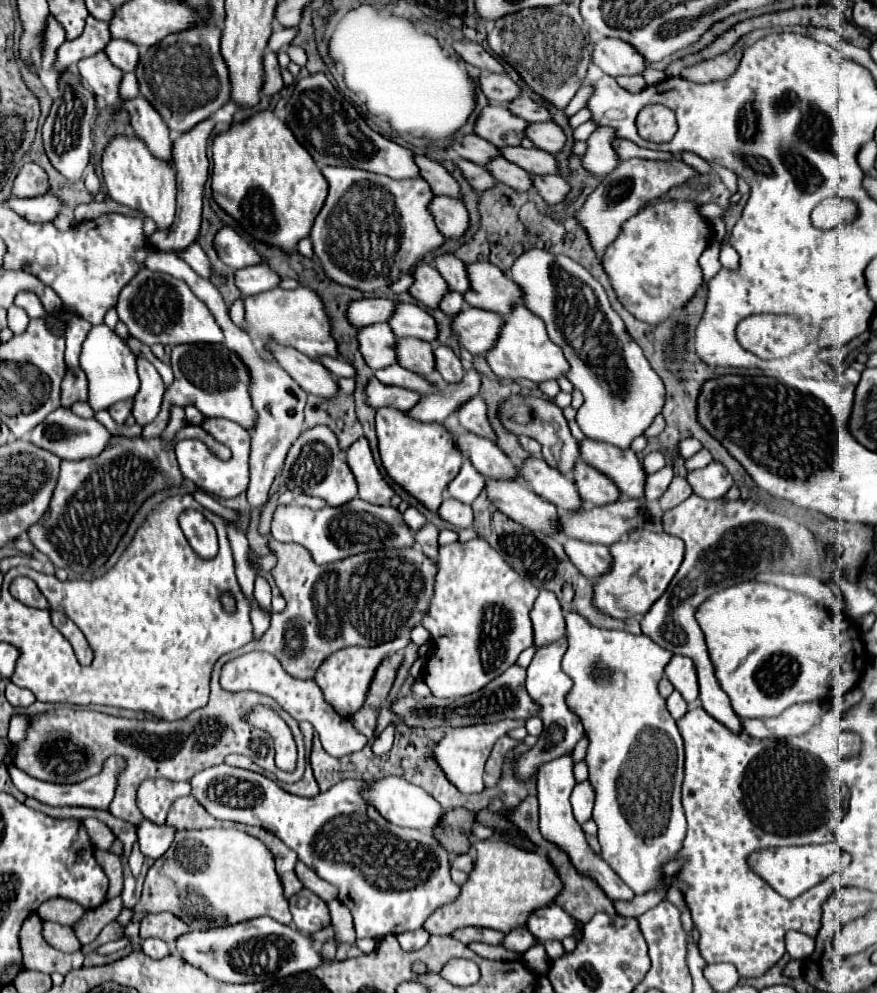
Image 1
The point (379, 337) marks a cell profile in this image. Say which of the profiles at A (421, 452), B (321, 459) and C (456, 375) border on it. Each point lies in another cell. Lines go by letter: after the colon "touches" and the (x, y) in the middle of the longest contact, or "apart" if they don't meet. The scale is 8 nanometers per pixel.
A: apart
B: apart
C: apart

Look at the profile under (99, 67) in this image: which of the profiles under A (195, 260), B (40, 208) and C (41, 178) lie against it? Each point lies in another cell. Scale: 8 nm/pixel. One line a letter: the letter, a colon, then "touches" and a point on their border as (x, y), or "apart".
A: apart
B: apart
C: apart

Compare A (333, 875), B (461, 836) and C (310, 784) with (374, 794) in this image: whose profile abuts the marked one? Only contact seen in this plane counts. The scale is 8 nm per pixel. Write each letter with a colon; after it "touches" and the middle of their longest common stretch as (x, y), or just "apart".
A: touches (386, 817)
B: touches (441, 821)
C: apart

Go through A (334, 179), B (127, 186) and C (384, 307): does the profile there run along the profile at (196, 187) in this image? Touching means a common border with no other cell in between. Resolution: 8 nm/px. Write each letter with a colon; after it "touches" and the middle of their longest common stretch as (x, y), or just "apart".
A: apart
B: touches (175, 199)
C: apart

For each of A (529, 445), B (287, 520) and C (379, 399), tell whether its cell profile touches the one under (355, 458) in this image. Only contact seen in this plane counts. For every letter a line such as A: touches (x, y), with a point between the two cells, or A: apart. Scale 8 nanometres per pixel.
A: apart
B: touches (371, 502)
C: apart

